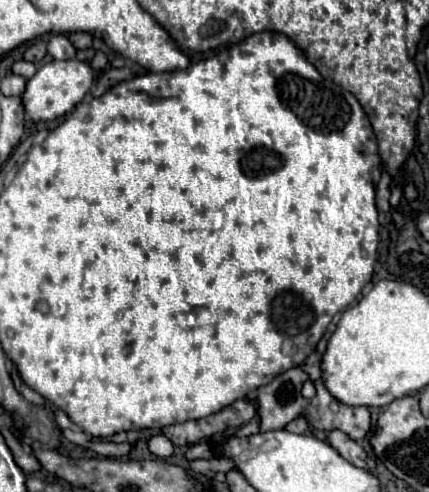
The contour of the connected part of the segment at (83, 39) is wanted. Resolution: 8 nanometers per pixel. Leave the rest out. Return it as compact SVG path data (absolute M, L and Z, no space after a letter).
M70 33L68 39L76 49L88 49L92 45L92 37L88 33Z

